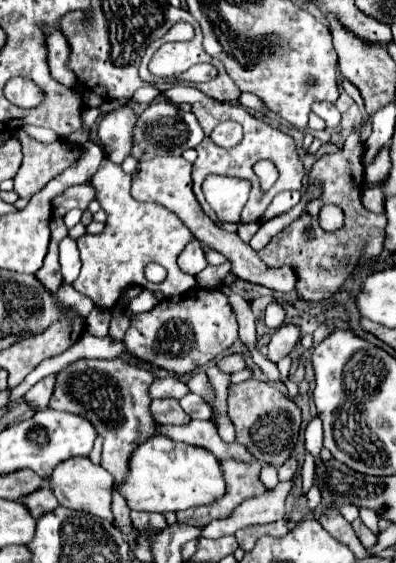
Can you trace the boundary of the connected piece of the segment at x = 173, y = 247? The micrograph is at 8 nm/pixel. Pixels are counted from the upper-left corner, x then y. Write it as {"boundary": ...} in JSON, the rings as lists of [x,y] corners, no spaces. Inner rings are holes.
{"boundary":[[[107,158],[101,162],[91,184],[95,188],[97,202],[107,214],[107,224],[101,234],[85,234],[77,240],[83,262],[81,274],[73,282],[73,288],[77,292],[89,296],[99,308],[111,308],[119,302],[121,292],[131,284],[143,286],[147,290],[161,290],[165,296],[169,296],[169,292],[175,292],[175,286],[178,287],[178,295],[196,287],[195,277],[181,272],[177,266],[177,256],[191,240],[191,232],[173,212],[157,204],[135,202],[129,196],[131,176]],[[149,262],[161,262],[161,266],[165,266],[167,278],[161,284],[151,284],[145,280],[143,268]]]}

